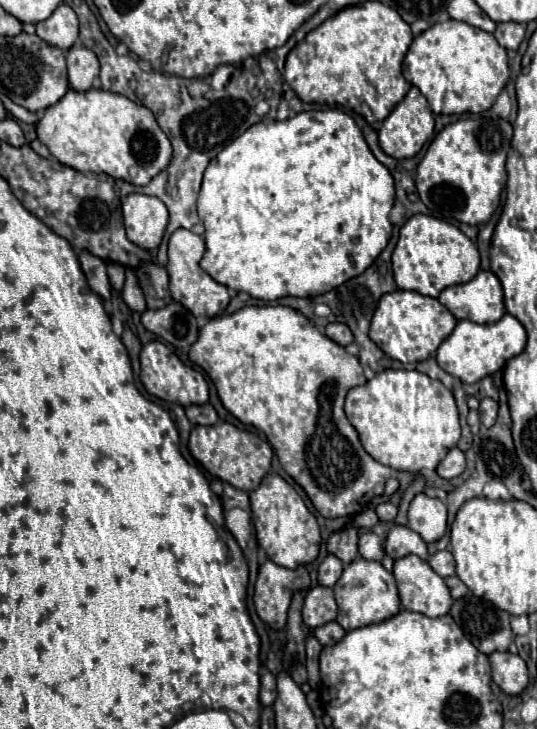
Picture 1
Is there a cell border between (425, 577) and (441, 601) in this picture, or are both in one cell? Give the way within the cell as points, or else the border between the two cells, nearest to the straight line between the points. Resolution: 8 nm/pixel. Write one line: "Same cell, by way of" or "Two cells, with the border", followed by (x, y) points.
Same cell, by way of (427, 589), (441, 599)

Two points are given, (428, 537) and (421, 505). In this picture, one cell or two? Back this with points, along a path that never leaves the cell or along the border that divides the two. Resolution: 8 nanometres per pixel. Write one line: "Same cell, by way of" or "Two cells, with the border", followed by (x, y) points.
Same cell, by way of (429, 527), (424, 512)

